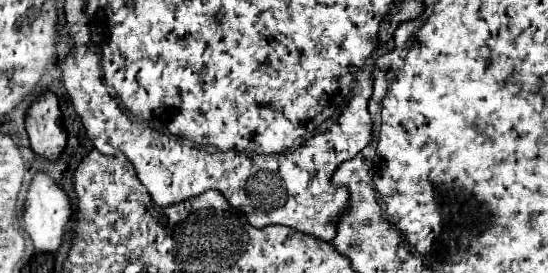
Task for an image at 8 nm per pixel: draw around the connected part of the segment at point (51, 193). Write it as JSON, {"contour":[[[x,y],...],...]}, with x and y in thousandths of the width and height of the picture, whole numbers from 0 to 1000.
{"contour":[[[69,634],[55,670],[55,692],[47,714],[47,758],[40,780],[40,832],[58,868],[69,927],[106,927],[128,788],[131,788],[131,766],[120,707],[95,663],[95,648],[88,648],[84,634]]]}

